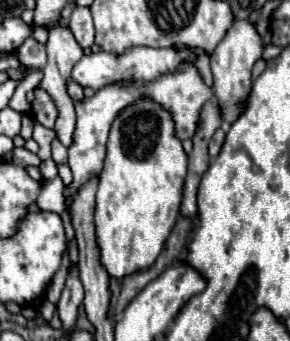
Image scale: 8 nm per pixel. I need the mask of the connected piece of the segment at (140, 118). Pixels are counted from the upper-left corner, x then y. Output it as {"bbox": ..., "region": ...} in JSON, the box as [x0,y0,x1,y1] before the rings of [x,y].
{"bbox":[95,100,187,282],"region":[[[141,100],[125,108],[111,126],[107,142],[107,158],[99,174],[97,208],[95,208],[97,248],[101,248],[101,264],[105,264],[105,270],[109,272],[111,278],[117,278],[117,282],[121,282],[121,278],[135,272],[145,272],[155,264],[159,252],[163,250],[165,240],[169,238],[177,222],[185,174],[187,174],[187,154],[183,152],[181,142],[175,138],[169,112],[165,112],[159,104],[153,104],[149,100]]]}

